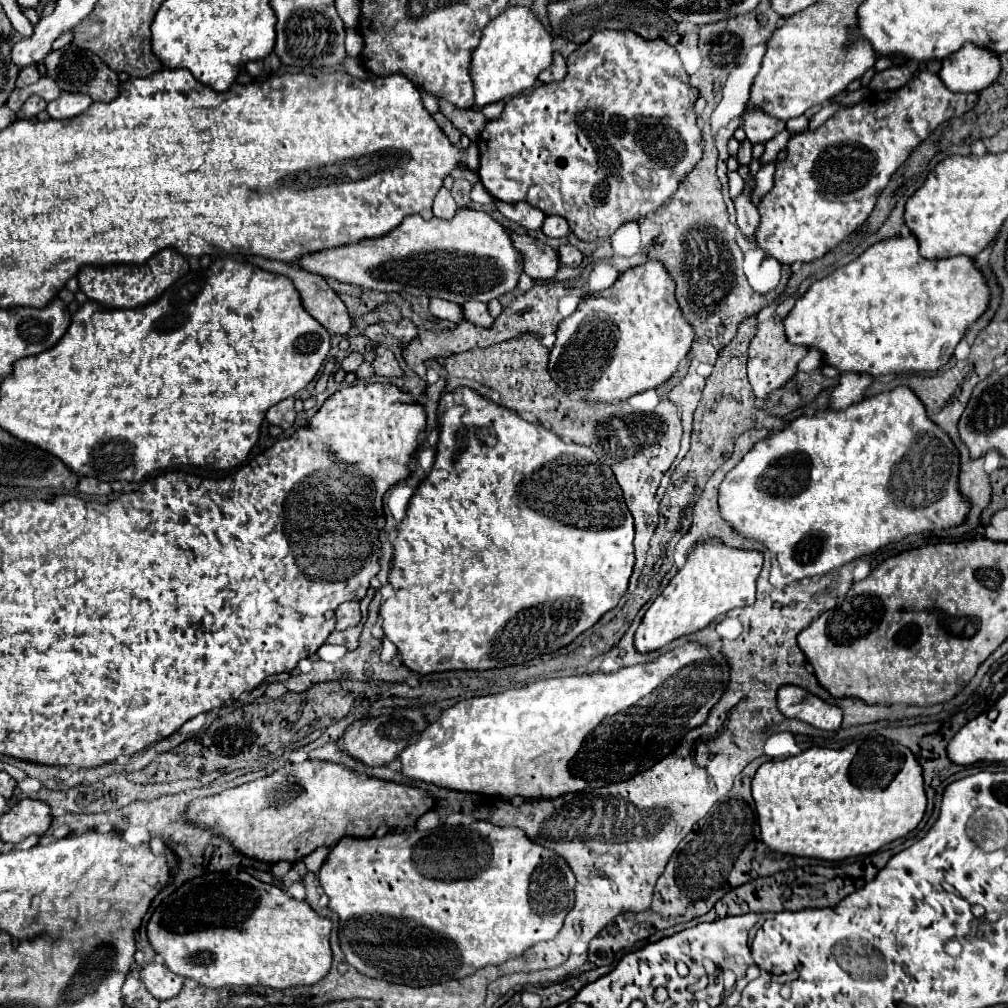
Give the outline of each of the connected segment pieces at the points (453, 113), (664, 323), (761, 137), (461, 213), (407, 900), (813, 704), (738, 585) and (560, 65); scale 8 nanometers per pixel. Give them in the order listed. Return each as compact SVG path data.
M440 100L440 110L442 110L442 114L446 114L452 120L454 126L458 126L462 130L462 134L466 134L472 142L476 142L480 130L486 124L486 118L480 110L476 110L476 108L462 110L462 108L456 108L444 100Z
M650 260L620 274L610 288L598 294L588 294L580 300L576 312L558 324L548 370L560 388L566 392L578 392L584 400L620 402L638 392L662 386L678 370L692 342L694 328L686 322L686 318L682 318L682 310L678 310L674 278L670 278L670 272L662 266L662 262Z
M746 110L742 114L742 128L746 132L746 138L756 142L768 142L778 132L786 128L784 122L778 122L778 118L770 118L768 114L762 114L762 110Z
M470 208L458 210L452 220L424 220L412 214L380 238L364 238L356 244L306 254L300 256L296 264L312 274L360 288L428 298L436 296L458 304L468 300L490 302L514 290L522 274L522 258L514 250L508 230L486 212Z
M474 820L470 824L460 824L454 828L436 828L436 830L426 830L426 832L406 828L400 832L388 832L384 836L372 836L372 838L346 836L330 850L326 862L322 864L318 872L318 882L322 890L330 896L330 904L328 904L330 910L334 910L340 916L340 934L342 934L340 942L342 942L342 952L346 960L358 972L370 978L382 978L382 980L398 982L398 984L404 982L408 986L430 986L438 982L464 978L484 966L502 964L510 958L516 958L538 942L552 940L560 932L566 914L574 908L574 886L576 886L574 874L566 860L558 858L558 854L554 854L552 850L530 842L524 830L500 828L488 820Z
M784 684L778 690L778 708L786 718L808 722L814 728L836 732L842 724L842 710L822 698L802 690L802 686Z
M708 538L698 544L686 564L676 572L670 584L654 600L634 634L638 652L650 652L666 646L668 642L706 628L718 614L738 606L754 604L756 578L760 576L764 554L760 550L740 550L726 546L720 538Z
M554 52L554 62L548 70L540 74L542 82L560 82L566 76L566 60L562 58L560 52Z

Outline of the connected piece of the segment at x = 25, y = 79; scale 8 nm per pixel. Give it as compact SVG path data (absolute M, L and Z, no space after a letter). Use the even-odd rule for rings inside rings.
M34 64L34 66L28 66L28 68L24 68L20 72L20 76L16 80L16 86L24 88L24 86L30 86L30 84L34 84L38 80L40 80L40 72L38 72L38 64Z

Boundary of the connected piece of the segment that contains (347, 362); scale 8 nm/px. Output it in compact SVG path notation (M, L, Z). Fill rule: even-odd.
M352 352L352 354L348 354L348 356L342 360L342 368L344 368L346 372L354 372L362 362L364 362L364 356L358 354L358 352Z

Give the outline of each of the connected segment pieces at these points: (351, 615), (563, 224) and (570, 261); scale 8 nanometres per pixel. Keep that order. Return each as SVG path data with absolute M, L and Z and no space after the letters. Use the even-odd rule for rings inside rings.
M344 602L342 606L338 606L336 612L336 630L348 630L354 628L362 618L360 612L360 604L358 602Z
M548 216L548 218L544 220L542 232L544 232L544 236L548 236L548 238L564 238L564 236L570 234L568 222L566 222L564 218L560 218L560 216Z
M564 244L564 246L558 248L558 260L560 260L562 266L578 266L578 264L584 260L584 256L582 256L582 252L576 250L574 246Z

